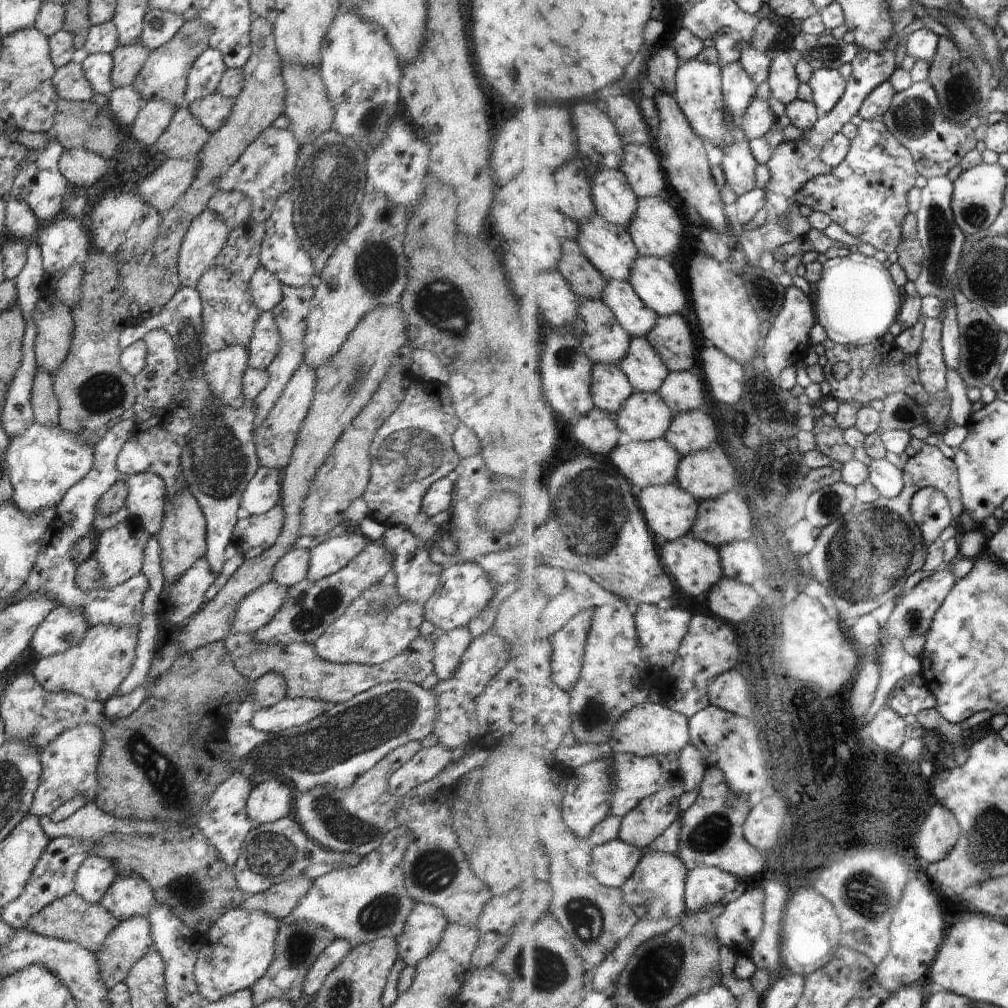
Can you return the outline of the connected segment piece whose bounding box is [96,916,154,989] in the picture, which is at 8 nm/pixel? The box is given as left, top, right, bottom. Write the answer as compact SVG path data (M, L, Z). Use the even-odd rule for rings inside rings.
M143 916L122 920L106 938L104 950L96 954L100 962L100 980L112 988L124 983L132 966L154 948L150 922Z

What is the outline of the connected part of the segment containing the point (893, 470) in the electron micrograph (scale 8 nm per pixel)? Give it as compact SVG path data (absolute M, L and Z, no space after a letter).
M872 459L869 465L871 481L882 497L894 498L905 489L905 471L887 459Z

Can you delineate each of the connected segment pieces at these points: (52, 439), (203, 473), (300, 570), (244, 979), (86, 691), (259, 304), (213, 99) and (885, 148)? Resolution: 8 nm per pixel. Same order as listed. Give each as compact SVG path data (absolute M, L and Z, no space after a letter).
M34 421L26 428L24 436L9 438L4 454L10 472L10 484L14 488L14 506L28 516L48 506L56 507L66 492L92 470L94 452L95 446L86 444L76 434L70 434L59 426L46 428Z
M181 287L172 300L164 306L160 314L144 319L140 324L126 327L119 336L122 349L140 341L147 332L156 328L164 329L174 341L178 360L178 376L182 380L182 392L186 392L184 404L193 418L192 436L182 448L180 464L184 472L184 480L190 494L198 501L198 506L207 522L206 560L210 564L212 574L219 575L226 560L224 552L232 540L232 531L238 522L236 510L240 508L240 498L246 485L260 468L259 458L254 440L254 406L234 410L230 406L222 406L208 390L203 377L205 358L209 350L204 340L202 326L202 304L200 294L195 288Z
M292 549L274 566L272 581L280 586L296 586L298 582L304 582L308 578L308 568L310 568L310 549Z
M248 908L227 910L224 916L209 926L208 932L203 936L205 945L200 948L194 967L194 978L200 996L207 1003L216 1002L228 994L250 988L260 980L274 958L279 926L280 920L268 916L262 910Z
M97 624L88 629L86 638L78 646L72 646L62 654L40 657L34 664L32 674L46 692L73 692L85 699L105 703L117 693L120 684L132 670L138 632L138 626Z
M260 266L250 279L249 292L252 294L252 302L261 312L271 312L282 302L282 287L282 282L274 274Z
M216 92L189 103L187 108L208 132L213 133L226 124L232 112L232 106L234 106L234 99Z
M884 119L864 120L847 159L829 175L810 181L798 195L799 204L808 211L824 211L833 221L858 238L887 253L902 246L903 224L910 208L908 194L920 178L917 158L902 144Z

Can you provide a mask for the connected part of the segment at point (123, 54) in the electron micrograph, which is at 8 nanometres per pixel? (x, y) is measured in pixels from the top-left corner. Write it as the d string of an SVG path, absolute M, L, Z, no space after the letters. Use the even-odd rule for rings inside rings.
M140 40L128 46L117 46L112 52L114 68L112 69L112 86L128 86L134 82L142 66L150 56L150 50L142 46Z

